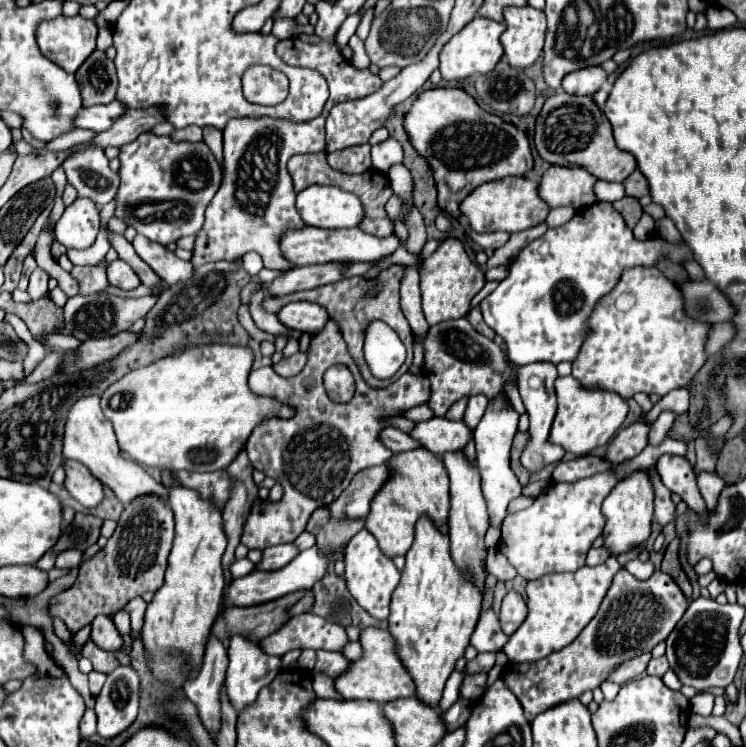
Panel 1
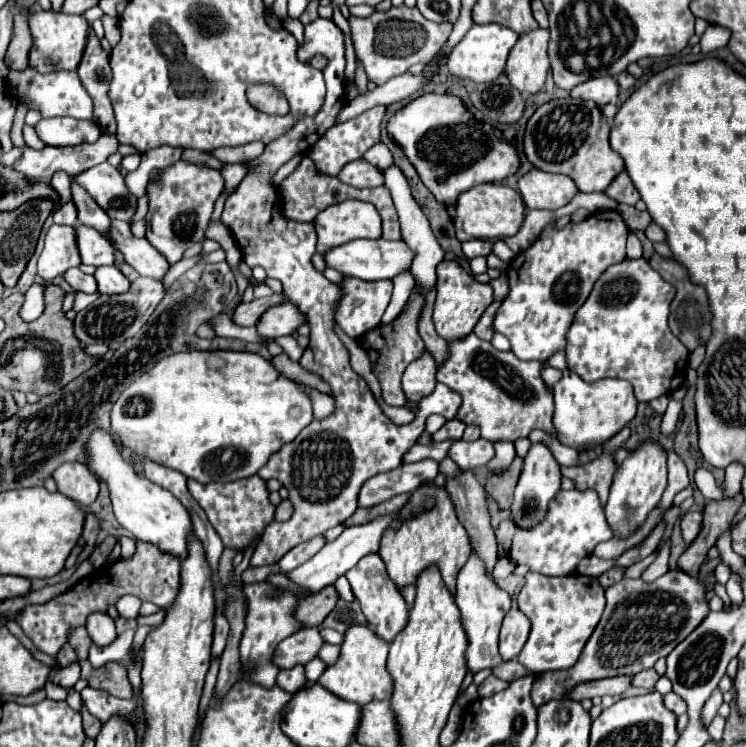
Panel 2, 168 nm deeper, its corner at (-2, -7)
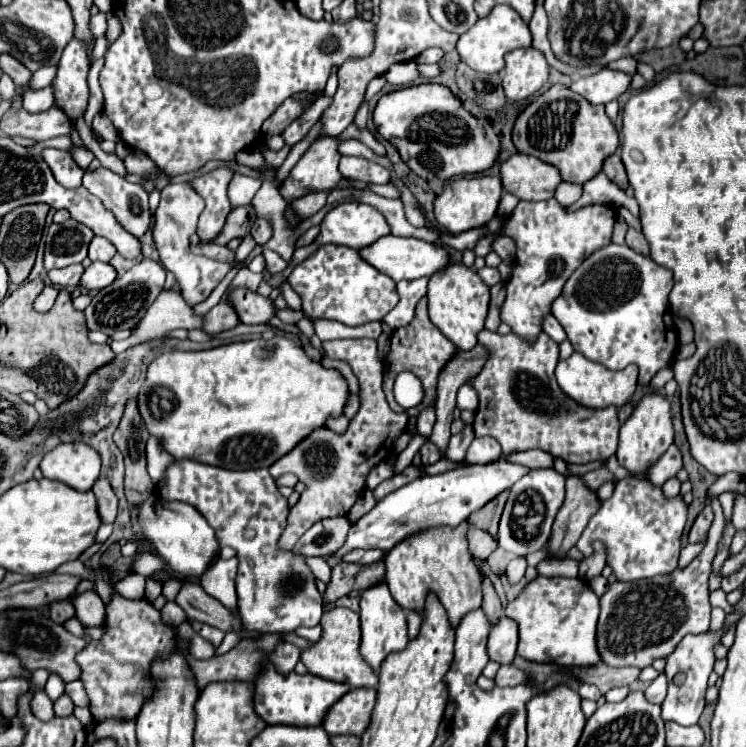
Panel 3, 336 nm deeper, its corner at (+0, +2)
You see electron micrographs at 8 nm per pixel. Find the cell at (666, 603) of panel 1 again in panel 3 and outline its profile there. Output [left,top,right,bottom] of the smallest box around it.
[597,496,725,668]

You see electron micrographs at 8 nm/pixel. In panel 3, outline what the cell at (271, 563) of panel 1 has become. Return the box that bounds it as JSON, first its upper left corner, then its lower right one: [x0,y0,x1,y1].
[293,516,351,556]

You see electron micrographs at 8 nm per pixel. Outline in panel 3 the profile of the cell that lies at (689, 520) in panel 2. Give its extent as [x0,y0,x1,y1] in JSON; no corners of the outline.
[689,504,713,542]

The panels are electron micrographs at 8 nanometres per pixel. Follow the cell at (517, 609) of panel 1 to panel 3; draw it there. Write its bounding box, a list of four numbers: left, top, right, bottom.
[487,616,519,664]

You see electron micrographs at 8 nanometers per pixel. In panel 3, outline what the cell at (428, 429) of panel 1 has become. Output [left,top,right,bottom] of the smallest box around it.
[465,436,501,464]

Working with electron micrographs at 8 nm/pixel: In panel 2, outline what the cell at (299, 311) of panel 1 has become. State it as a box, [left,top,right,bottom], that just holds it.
[255,303,305,337]

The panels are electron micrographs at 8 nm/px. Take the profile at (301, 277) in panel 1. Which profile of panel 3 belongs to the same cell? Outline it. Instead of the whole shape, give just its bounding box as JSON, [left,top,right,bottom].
[203,302,239,334]

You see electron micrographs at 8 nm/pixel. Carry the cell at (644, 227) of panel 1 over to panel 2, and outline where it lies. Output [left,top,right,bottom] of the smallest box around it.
[627,231,643,259]

